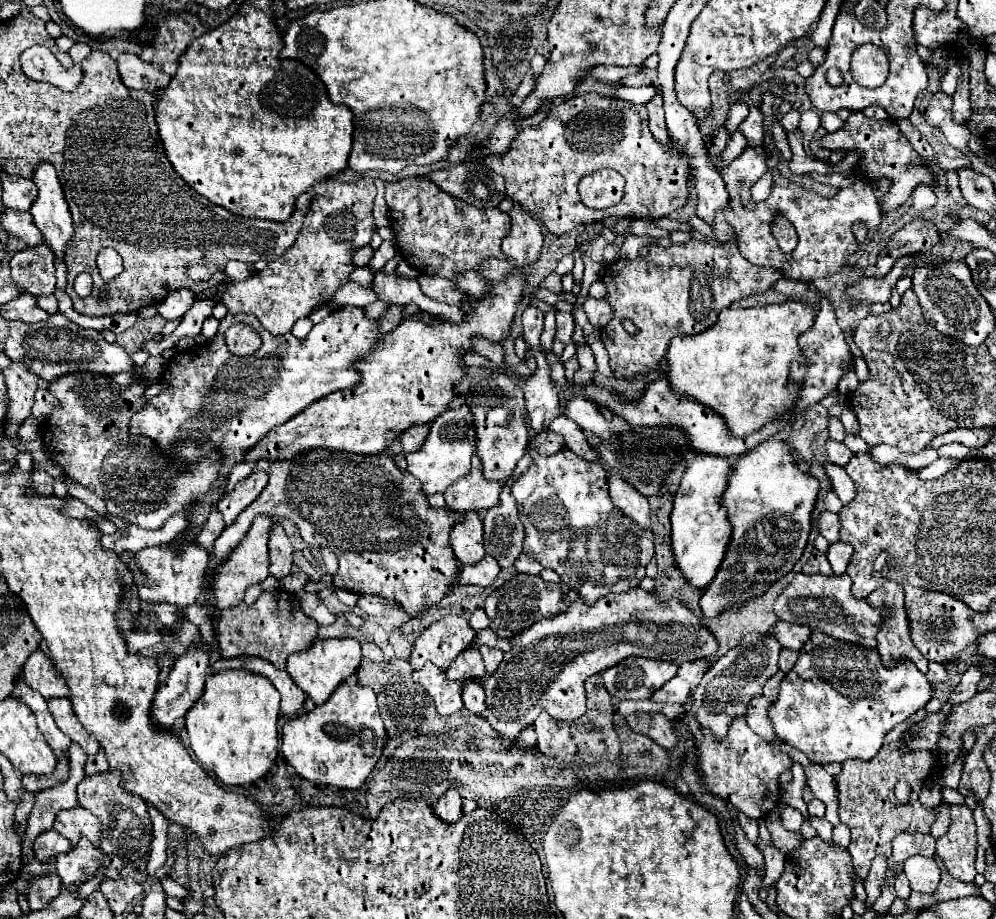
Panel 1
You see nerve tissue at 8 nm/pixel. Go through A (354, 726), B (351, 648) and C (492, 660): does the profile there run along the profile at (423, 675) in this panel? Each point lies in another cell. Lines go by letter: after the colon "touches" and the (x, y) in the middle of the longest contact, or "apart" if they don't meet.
A: apart
B: apart
C: apart

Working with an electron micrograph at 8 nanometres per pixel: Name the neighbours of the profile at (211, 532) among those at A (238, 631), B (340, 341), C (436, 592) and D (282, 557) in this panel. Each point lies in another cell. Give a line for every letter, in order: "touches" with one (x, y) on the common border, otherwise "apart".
A: apart
B: touches (204, 521)
C: touches (217, 537)
D: apart

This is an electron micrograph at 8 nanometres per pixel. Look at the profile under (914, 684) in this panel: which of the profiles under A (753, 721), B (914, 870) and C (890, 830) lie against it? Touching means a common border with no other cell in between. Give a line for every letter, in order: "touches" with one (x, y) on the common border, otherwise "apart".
A: touches (771, 722)
B: apart
C: touches (866, 759)

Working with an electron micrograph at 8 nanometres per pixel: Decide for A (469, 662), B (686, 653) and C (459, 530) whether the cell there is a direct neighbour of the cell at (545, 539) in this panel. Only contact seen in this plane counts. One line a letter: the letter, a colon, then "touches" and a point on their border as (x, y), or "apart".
A: apart
B: touches (606, 595)
C: apart

